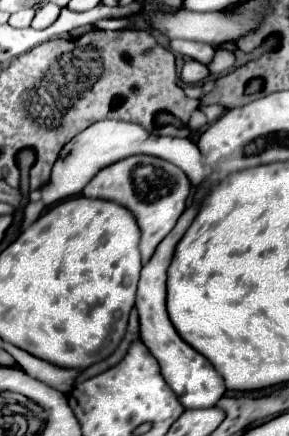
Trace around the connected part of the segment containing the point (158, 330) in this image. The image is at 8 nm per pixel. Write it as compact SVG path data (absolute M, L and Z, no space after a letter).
M203 188L197 190L193 206L181 214L181 218L177 220L175 228L163 238L163 242L157 246L155 254L151 256L151 260L143 266L141 280L139 280L139 290L137 290L137 310L139 310L139 322L141 322L141 340L147 346L147 350L155 356L155 360L159 362L163 380L175 392L177 400L185 408L211 408L225 394L223 378L217 374L217 370L211 366L211 362L207 362L207 358L203 358L197 350L193 350L187 342L183 342L183 338L173 328L173 324L171 324L171 320L167 316L167 310L165 310L167 268L171 264L173 250L175 250L177 242L183 238L183 234L187 232L187 228L191 226L191 222L195 218L197 200L201 196L203 196Z

